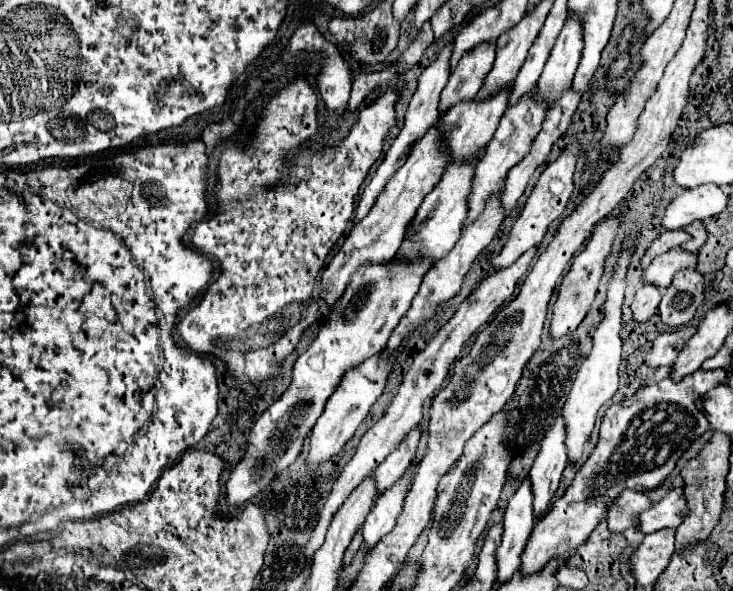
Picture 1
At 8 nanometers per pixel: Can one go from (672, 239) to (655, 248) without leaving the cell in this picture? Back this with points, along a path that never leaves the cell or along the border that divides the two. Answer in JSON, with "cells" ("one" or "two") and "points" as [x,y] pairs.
{"cells":"one","points":[[663,242]]}

